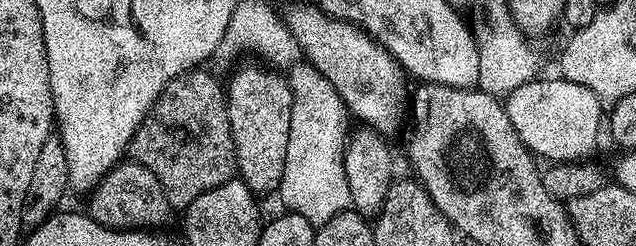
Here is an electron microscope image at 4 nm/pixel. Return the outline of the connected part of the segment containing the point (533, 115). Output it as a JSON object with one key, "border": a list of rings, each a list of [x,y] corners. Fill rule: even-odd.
{"border":[[[538,77],[512,90],[505,108],[528,150],[546,162],[563,164],[590,158],[599,137],[602,100],[595,92],[562,77]]]}

